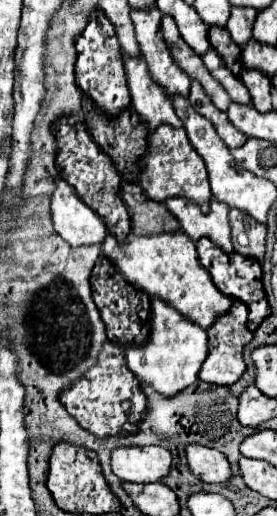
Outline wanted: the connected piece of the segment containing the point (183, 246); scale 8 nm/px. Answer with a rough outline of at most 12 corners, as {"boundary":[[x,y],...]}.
{"boundary":[[182,231],[104,255],[126,281],[202,329],[234,303],[216,289]]}

